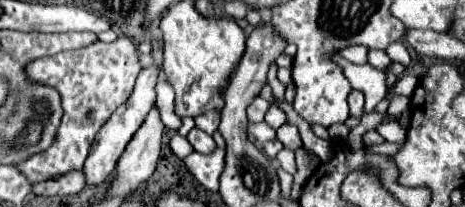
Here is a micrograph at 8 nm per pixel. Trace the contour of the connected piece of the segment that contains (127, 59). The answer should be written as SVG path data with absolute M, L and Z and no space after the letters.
M117 37L113 43L97 41L91 47L65 51L53 57L41 57L29 63L27 73L33 81L53 85L61 93L65 115L53 147L17 163L17 167L27 175L27 179L31 183L39 183L61 177L71 169L81 169L87 159L93 137L111 117L111 113L131 97L135 79L141 69L143 67L137 57L137 47L127 37Z

